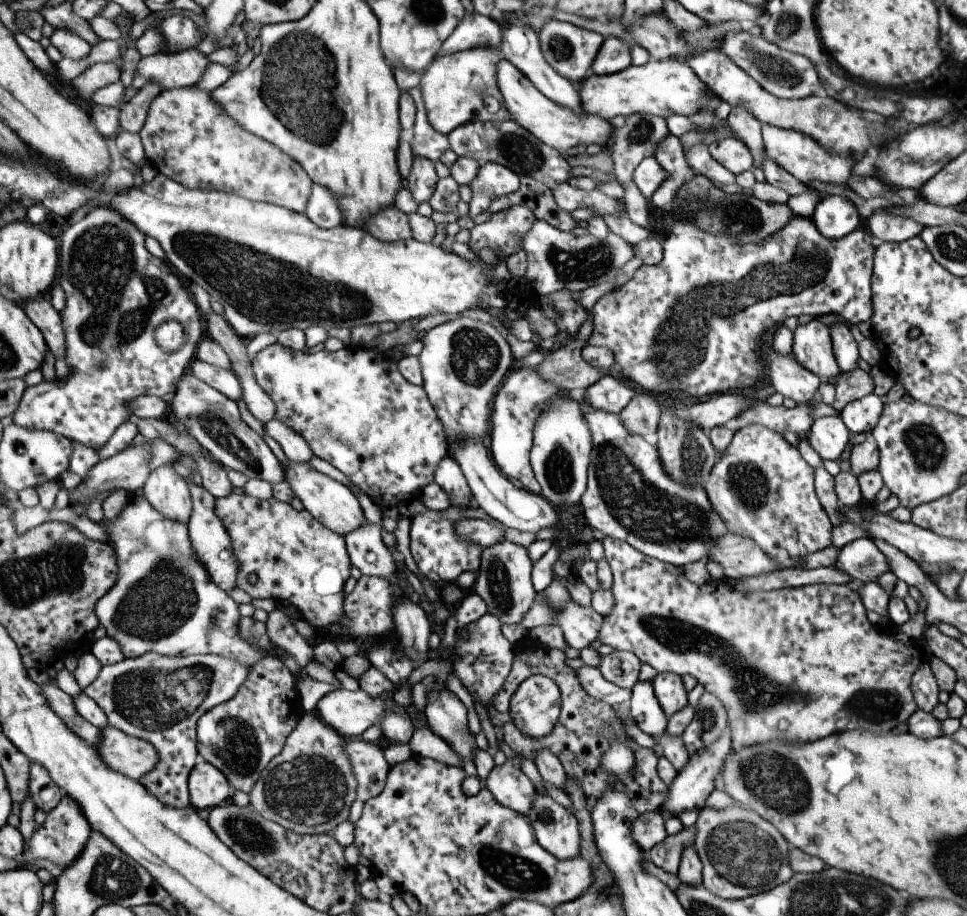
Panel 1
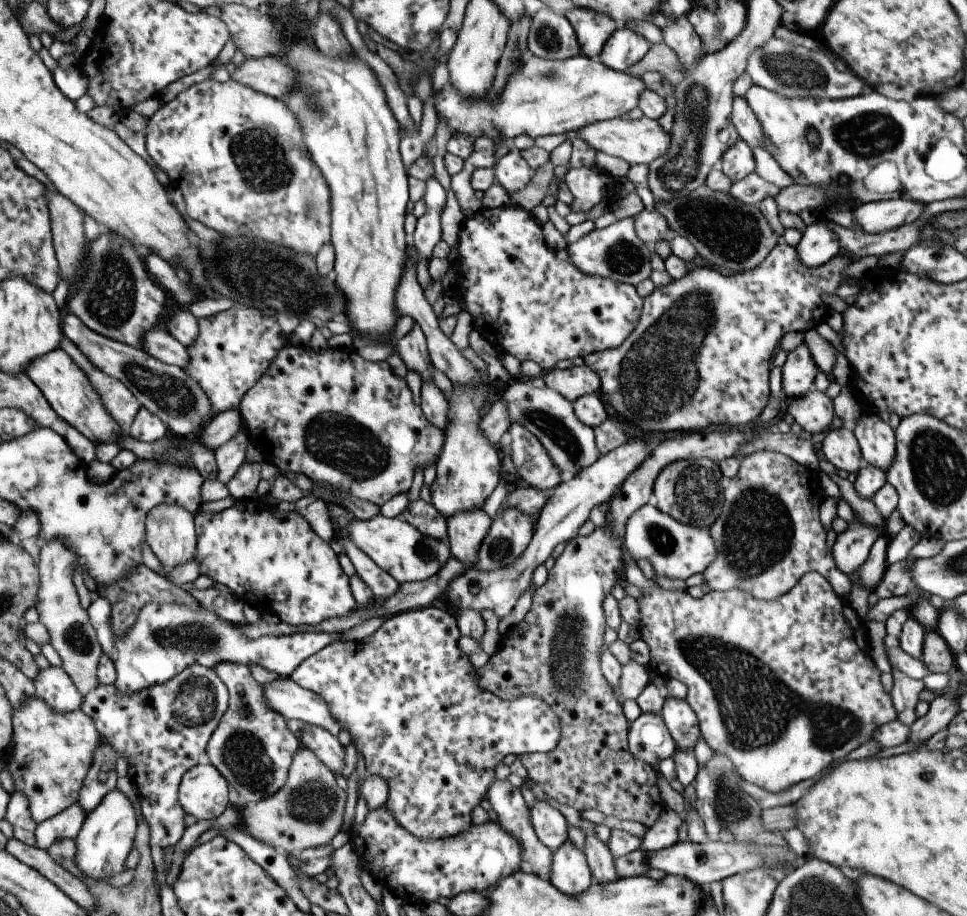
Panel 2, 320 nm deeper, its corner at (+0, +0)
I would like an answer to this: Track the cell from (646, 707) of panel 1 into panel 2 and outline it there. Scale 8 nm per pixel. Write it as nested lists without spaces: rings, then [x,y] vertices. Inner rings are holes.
[[[641,713],[631,721],[626,741],[631,756],[652,767],[676,752],[664,722],[651,713]]]

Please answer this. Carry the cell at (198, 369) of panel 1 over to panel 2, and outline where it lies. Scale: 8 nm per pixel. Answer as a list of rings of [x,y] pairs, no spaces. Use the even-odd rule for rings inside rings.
[[[157,327],[144,334],[147,352],[157,360],[184,369],[191,360],[188,348],[166,328]]]

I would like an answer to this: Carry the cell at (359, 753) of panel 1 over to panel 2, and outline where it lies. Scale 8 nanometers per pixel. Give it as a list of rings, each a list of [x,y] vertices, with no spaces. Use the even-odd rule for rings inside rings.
[[[305,723],[299,738],[303,746],[312,750],[335,774],[340,776],[345,770],[345,747],[329,730]]]

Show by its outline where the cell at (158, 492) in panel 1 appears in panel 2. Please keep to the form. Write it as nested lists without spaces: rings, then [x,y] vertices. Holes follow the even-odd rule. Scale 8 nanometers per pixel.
[[[160,504],[148,514],[146,542],[161,562],[164,571],[176,569],[196,558],[198,551],[198,537],[196,531],[196,515],[185,507]]]

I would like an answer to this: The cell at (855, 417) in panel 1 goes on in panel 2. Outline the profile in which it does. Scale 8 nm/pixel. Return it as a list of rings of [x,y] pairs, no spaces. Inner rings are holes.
[[[866,413],[855,421],[852,433],[857,439],[863,460],[881,469],[885,476],[895,454],[894,429],[884,417]]]

